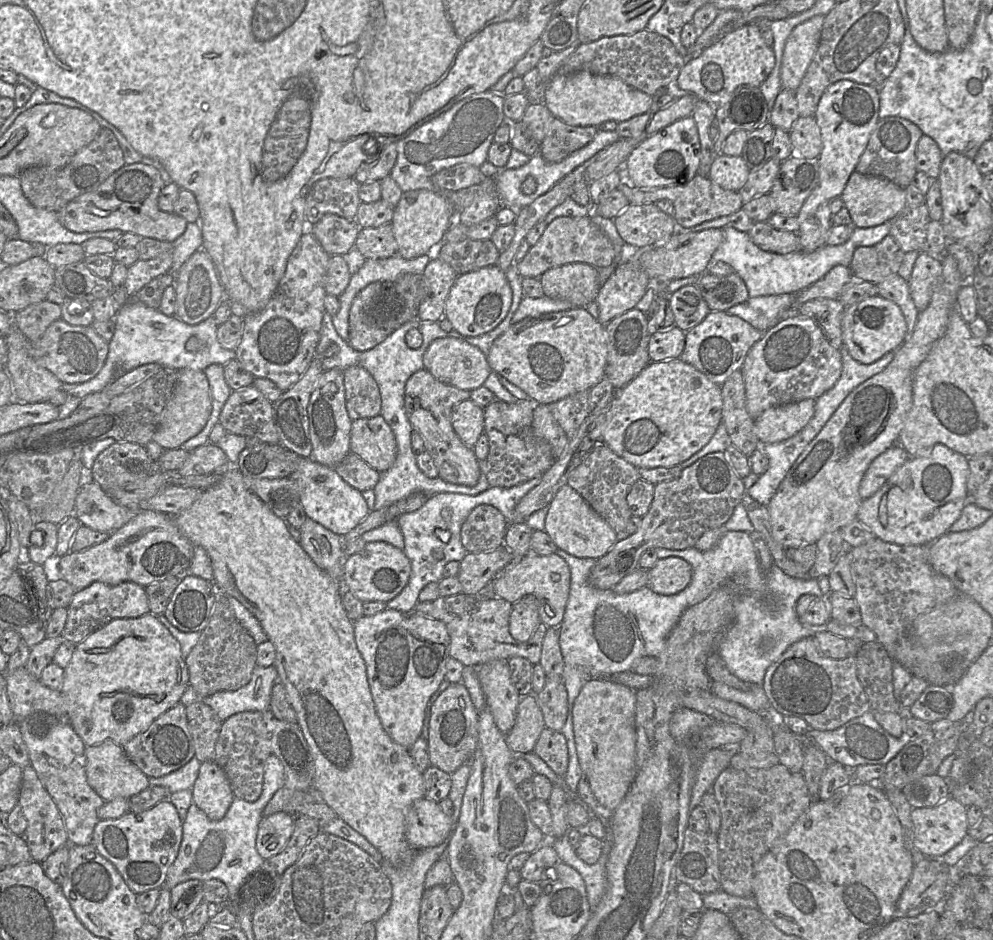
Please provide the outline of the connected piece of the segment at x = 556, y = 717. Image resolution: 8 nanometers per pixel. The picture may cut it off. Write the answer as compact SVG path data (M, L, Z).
M546 676L545 685L536 697L545 727L561 732L568 712L568 695L562 678Z

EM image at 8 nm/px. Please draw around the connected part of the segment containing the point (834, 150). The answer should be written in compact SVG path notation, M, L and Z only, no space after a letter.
M851 80L831 84L820 98L815 113L823 144L819 160L819 182L797 215L800 251L810 253L826 244L833 225L830 202L841 198L851 174L864 153L879 118L880 96L872 86Z

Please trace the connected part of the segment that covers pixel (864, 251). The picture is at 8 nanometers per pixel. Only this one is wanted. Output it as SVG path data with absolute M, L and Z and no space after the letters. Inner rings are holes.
M888 235L873 246L863 246L855 250L850 269L855 279L864 280L873 284L882 282L886 277L898 273L904 258L904 252L896 239Z

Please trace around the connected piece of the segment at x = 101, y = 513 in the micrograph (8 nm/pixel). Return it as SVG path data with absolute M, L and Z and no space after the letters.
M85 479L77 493L73 515L81 525L112 533L128 523L135 512L116 504L95 481Z

